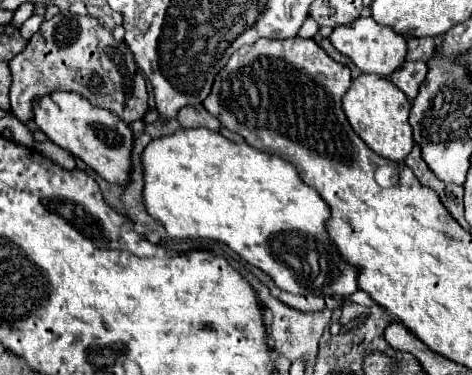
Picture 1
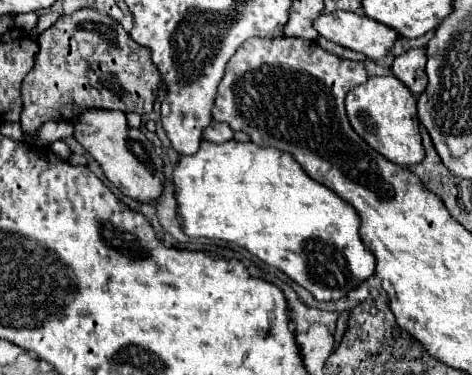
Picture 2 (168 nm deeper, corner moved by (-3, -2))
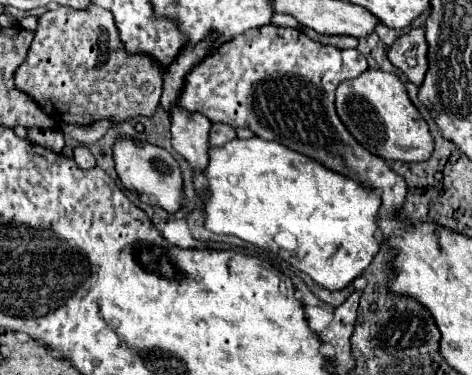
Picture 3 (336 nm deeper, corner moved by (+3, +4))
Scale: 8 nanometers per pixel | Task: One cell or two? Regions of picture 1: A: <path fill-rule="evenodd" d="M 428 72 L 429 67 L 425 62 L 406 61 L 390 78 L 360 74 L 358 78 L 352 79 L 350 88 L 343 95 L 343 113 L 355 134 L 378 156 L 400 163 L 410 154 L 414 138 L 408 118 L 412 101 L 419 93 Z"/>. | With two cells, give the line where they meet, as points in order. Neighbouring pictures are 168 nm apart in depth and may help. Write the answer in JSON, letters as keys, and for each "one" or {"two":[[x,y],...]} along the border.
{"A":{"two":[[388,78],[399,90],[411,101]]}}

